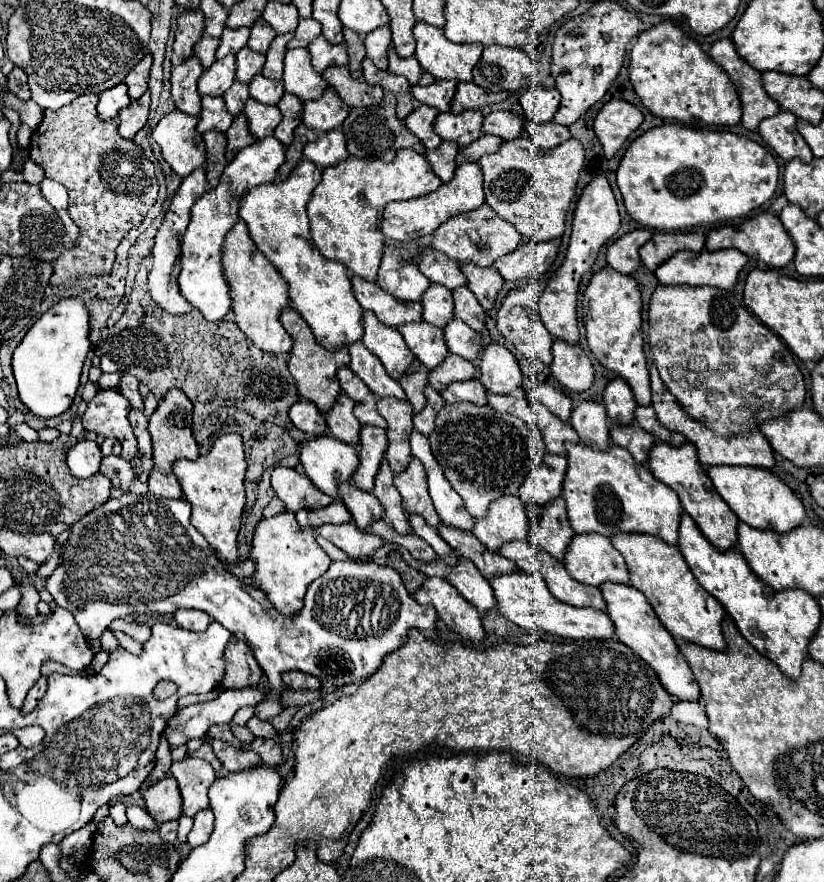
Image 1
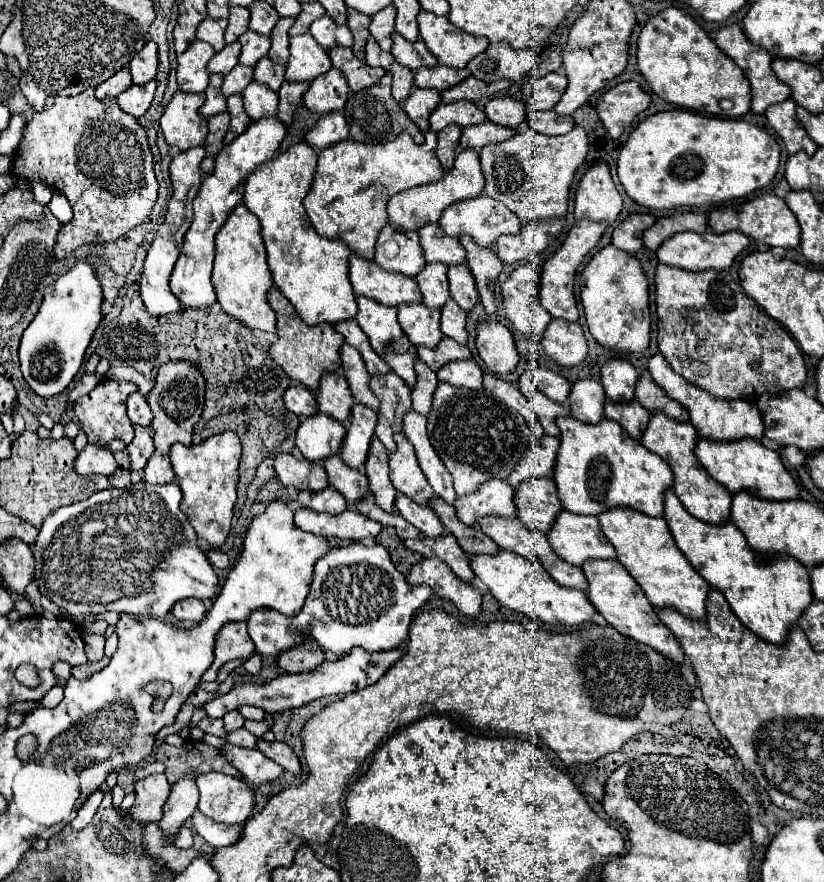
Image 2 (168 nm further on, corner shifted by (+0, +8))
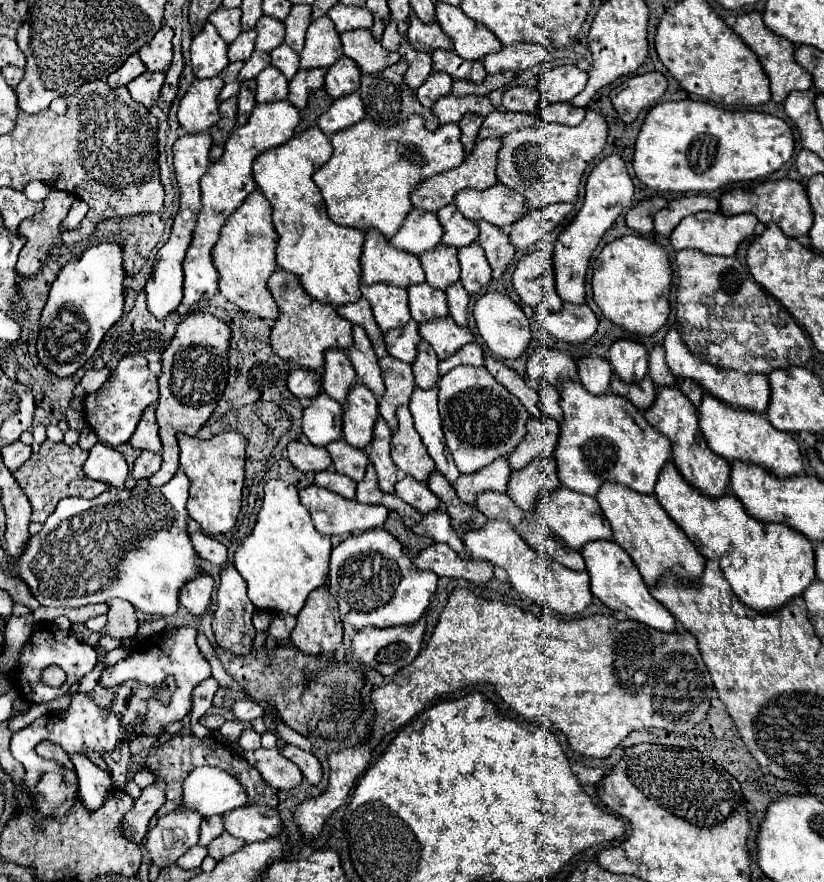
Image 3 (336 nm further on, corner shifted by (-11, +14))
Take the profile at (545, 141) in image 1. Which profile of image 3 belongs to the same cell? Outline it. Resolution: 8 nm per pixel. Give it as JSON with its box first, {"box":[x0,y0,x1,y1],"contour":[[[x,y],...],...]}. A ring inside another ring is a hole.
{"box":[538,102,586,126],"contour":[[[568,102],[560,104],[547,104],[538,111],[538,116],[545,122],[564,124],[564,126],[578,126],[584,120],[586,110],[576,108]]]}

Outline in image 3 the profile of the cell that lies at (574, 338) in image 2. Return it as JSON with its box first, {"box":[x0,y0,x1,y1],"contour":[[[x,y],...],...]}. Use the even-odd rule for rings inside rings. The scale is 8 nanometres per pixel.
{"box":[536,304,598,344],"contour":[[[564,304],[560,312],[536,312],[542,326],[556,336],[558,340],[564,340],[568,344],[582,344],[586,342],[598,328],[596,314],[586,306],[576,304]]]}

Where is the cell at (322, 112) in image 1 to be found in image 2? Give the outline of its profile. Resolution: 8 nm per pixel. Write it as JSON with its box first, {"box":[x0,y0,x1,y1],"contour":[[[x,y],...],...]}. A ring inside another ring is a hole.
{"box":[303,68,349,114],"contour":[[[331,68],[327,74],[315,78],[303,96],[303,102],[309,110],[317,114],[327,114],[327,112],[337,112],[345,106],[349,94],[349,86],[345,76],[337,70]]]}

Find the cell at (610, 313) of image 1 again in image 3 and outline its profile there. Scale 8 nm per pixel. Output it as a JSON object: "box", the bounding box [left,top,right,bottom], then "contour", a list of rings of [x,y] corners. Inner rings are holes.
{"box":[594,234,670,336],"contour":[[[638,234],[618,238],[606,244],[594,260],[594,302],[598,304],[606,320],[620,326],[622,330],[638,336],[652,336],[668,320],[670,274],[670,262],[662,246]]]}

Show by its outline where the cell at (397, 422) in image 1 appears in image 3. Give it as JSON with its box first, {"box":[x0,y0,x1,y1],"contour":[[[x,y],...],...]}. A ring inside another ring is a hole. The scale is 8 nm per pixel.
{"box":[378,356,414,432],"contour":[[[386,356],[380,360],[380,370],[382,370],[384,384],[386,384],[386,392],[378,402],[378,410],[380,410],[380,416],[388,422],[390,430],[394,432],[398,428],[396,408],[406,406],[414,392],[412,366],[392,356]]]}

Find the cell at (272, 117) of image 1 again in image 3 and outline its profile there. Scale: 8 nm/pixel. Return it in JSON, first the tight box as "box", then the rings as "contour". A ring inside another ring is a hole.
{"box":[256,66,288,102],"contour":[[[268,66],[264,68],[258,78],[256,78],[256,100],[258,102],[276,102],[276,100],[288,100],[288,80],[284,78],[284,74],[274,68]]]}

